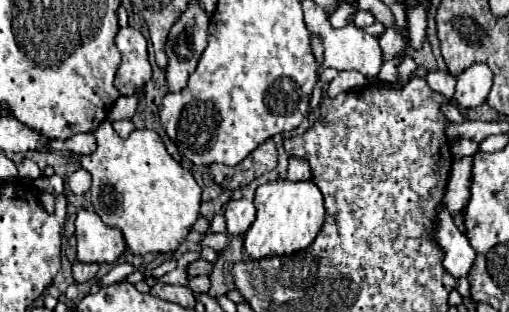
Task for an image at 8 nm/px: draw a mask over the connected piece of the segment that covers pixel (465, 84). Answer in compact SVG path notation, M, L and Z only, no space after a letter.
M474 64L458 76L454 102L456 106L468 110L486 102L492 88L492 72L486 64Z

